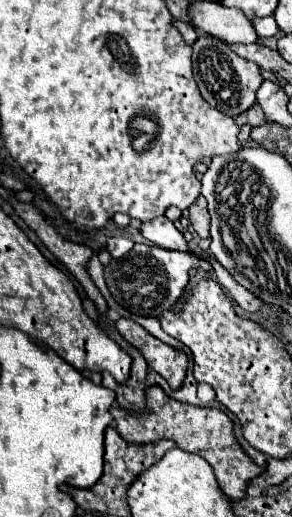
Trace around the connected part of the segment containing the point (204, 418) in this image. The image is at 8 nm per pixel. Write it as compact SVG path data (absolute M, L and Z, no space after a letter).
M151 386L151 388L147 388L147 410L143 414L127 412L119 406L113 406L111 414L115 418L117 432L129 444L149 444L149 442L159 442L163 438L169 438L185 452L193 452L193 454L199 454L201 458L205 458L211 464L211 468L217 476L217 482L219 482L221 490L225 490L229 500L243 500L247 484L253 478L265 474L265 470L261 466L257 466L243 452L241 444L235 438L233 422L229 420L229 416L223 410L187 406L183 402L169 398L161 386Z

